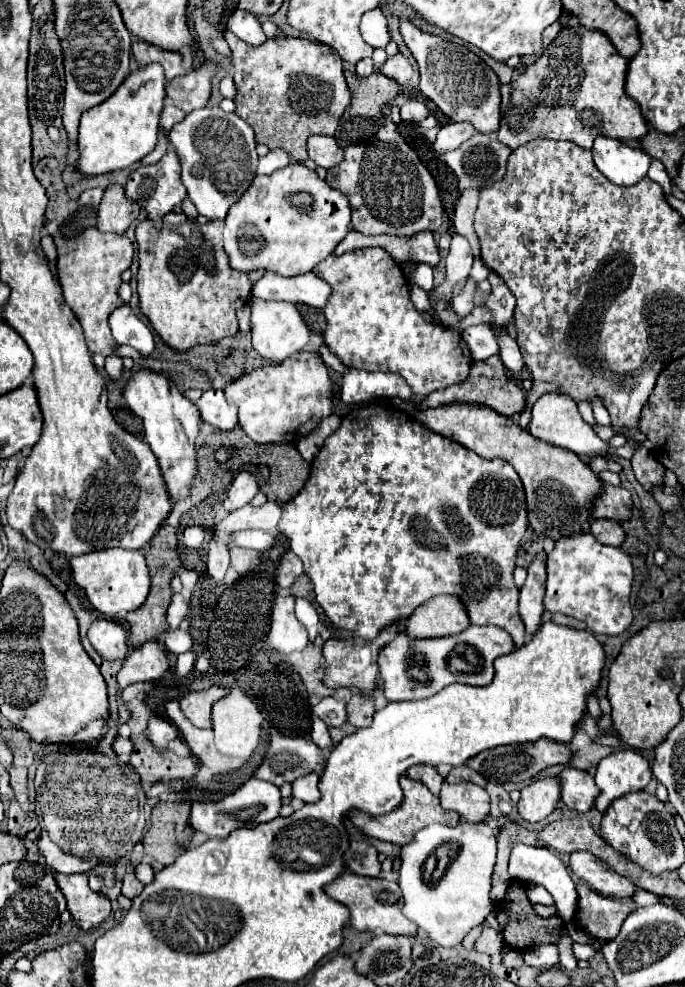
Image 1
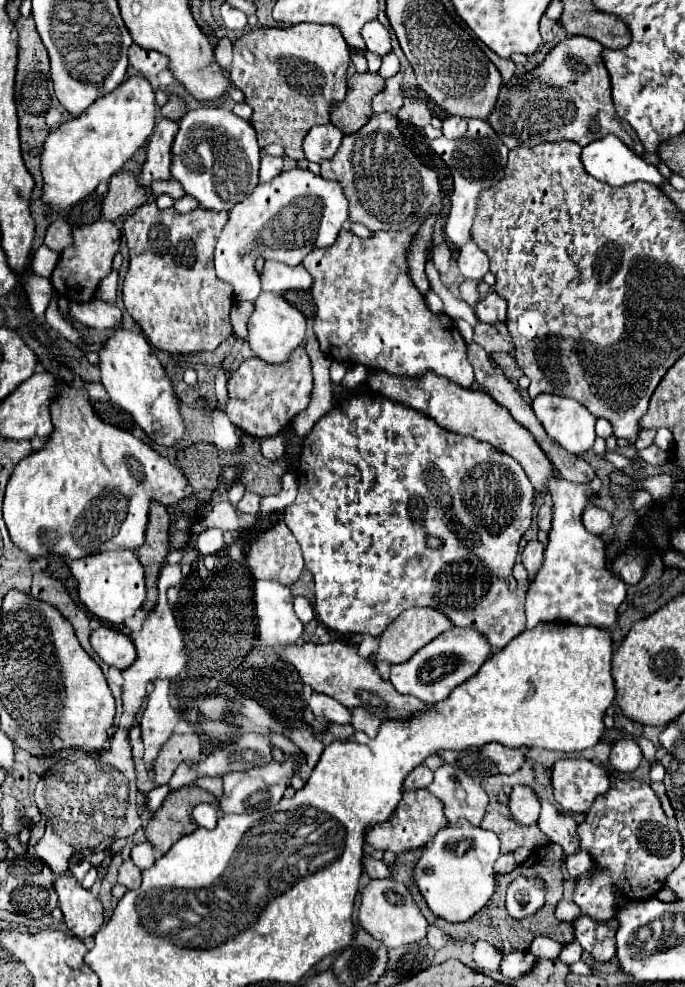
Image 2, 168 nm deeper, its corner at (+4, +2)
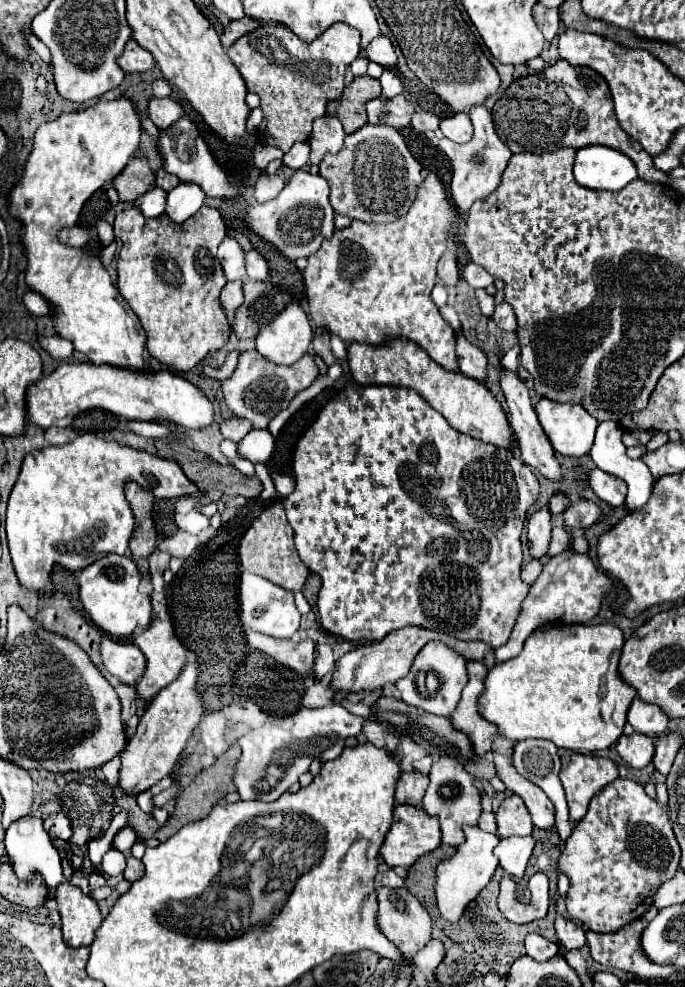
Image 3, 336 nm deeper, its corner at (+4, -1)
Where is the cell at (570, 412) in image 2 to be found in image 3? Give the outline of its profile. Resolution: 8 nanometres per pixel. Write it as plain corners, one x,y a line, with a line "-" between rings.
542,397
536,403
536,415
558,453
568,457
590,453
598,421
584,407
576,403
556,403

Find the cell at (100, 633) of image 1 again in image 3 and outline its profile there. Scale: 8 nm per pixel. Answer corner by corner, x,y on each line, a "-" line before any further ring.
104,635
100,643
100,655
104,667
122,683
134,685
144,673
146,659
134,643
118,643
112,641
108,635

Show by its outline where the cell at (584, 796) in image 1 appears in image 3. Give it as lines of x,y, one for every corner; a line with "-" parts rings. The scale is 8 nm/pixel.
580,755
562,757
560,781
566,791
570,821
578,823
588,809
590,799
618,777
618,767
610,759

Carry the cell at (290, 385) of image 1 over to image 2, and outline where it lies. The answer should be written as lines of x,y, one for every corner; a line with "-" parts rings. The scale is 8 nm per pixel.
304,346
296,348
286,364
268,364
260,358
248,358
228,380
226,414
250,436
274,436
286,428
304,406
308,406
312,386
312,364

